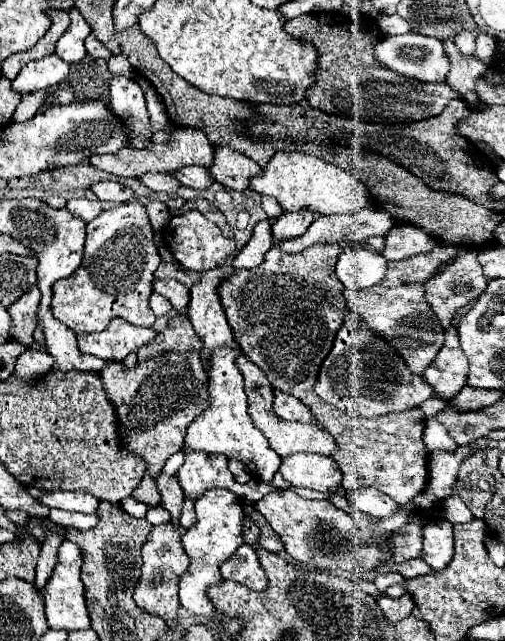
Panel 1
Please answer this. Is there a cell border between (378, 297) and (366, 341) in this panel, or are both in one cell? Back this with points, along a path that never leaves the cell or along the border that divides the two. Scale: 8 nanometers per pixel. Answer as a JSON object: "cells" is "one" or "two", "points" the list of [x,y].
{"cells":"two","points":[[352,313],[360,315],[365,319],[368,328],[374,334],[386,339],[388,344],[403,358],[407,367],[413,373],[422,376]]}

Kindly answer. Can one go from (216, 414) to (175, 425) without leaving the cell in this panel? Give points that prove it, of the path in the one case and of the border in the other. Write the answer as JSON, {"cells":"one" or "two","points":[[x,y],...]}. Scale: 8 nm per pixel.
{"cells":"two","points":[[165,464],[167,459],[171,455],[178,453],[179,449],[183,446],[187,427],[200,414],[203,414],[205,409],[208,409],[208,376]]}

